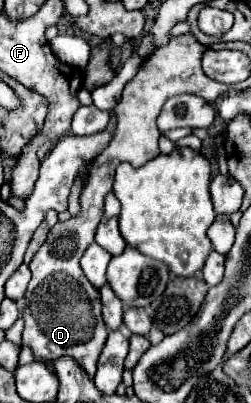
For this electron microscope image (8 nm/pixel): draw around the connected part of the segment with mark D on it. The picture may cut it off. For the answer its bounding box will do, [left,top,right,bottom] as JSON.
[22,34,232,376]

